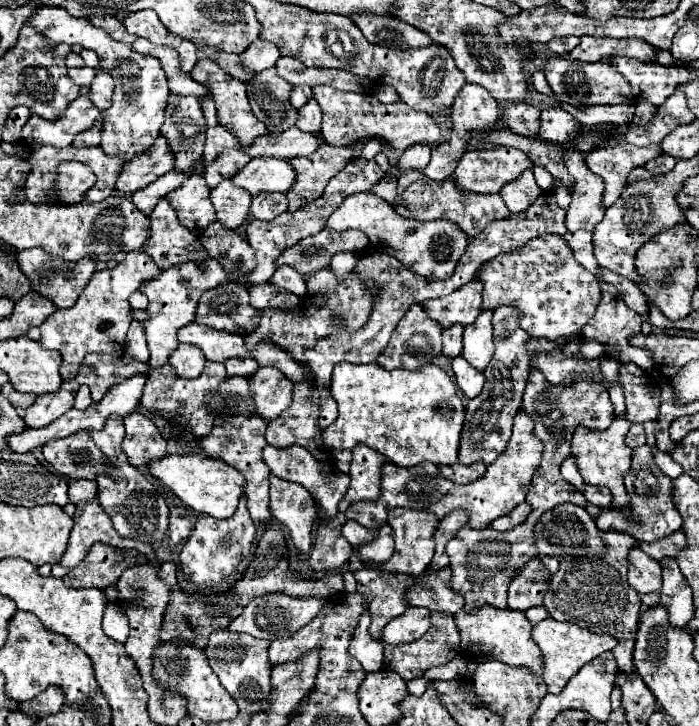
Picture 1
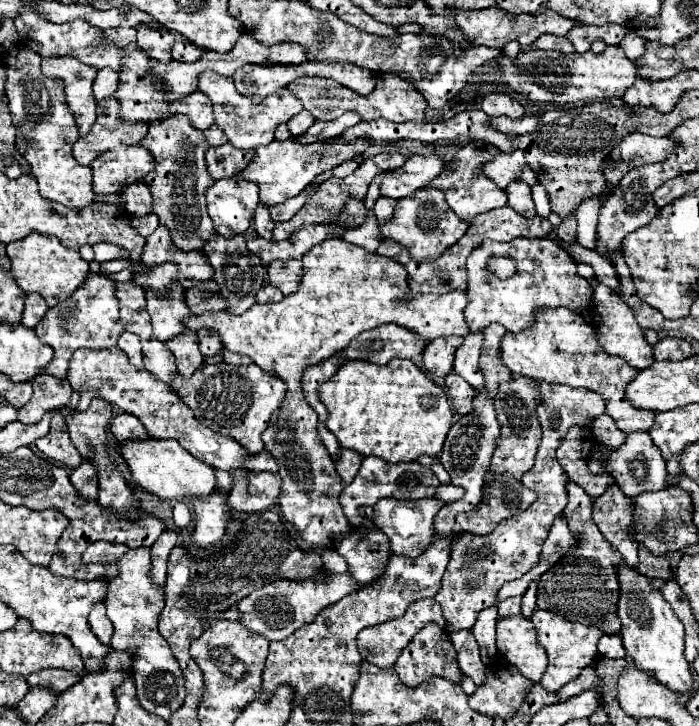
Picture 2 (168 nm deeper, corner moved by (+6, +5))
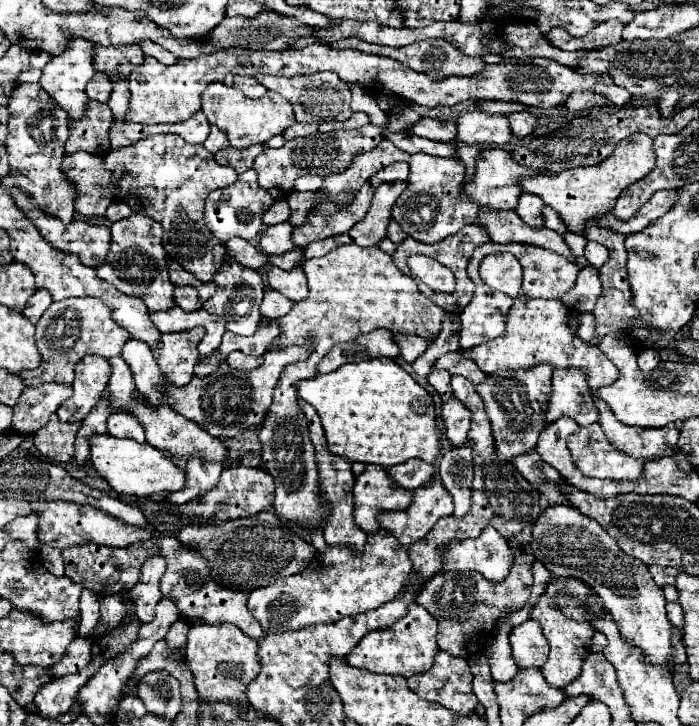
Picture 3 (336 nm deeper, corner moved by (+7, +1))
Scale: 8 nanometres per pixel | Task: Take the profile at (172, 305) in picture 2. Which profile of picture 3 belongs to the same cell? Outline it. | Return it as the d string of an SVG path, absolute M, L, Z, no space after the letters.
M132 214L130 218L112 224L112 246L106 262L96 268L98 278L110 282L124 294L134 294L144 300L150 312L160 312L172 308L176 302L172 298L174 286L166 274L166 250L162 248L162 226L144 214Z

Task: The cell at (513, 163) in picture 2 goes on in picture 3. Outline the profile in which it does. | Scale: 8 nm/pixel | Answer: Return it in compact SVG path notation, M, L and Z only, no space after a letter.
M632 134L628 140L622 140L616 146L612 156L608 156L604 162L596 166L566 170L564 174L558 174L558 176L542 176L542 174L528 176L528 178L518 180L518 184L522 186L524 192L536 194L546 204L550 204L558 212L558 216L564 220L570 232L580 234L584 230L584 222L590 216L598 212L604 212L604 214L610 212L618 194L632 182L642 180L654 166L656 166L656 154L652 146L652 138L648 138L646 134Z

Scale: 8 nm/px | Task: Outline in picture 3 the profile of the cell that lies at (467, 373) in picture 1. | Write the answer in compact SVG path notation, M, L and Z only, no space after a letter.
M452 396L442 404L442 418L446 426L444 436L452 442L452 446L462 446L468 440L472 410L462 400Z

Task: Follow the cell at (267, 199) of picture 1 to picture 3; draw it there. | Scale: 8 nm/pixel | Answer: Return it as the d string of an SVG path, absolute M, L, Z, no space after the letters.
M288 222L268 226L260 234L262 252L266 252L266 254L284 254L286 250L292 250L294 244L290 242L290 230L292 230L292 224L288 224Z

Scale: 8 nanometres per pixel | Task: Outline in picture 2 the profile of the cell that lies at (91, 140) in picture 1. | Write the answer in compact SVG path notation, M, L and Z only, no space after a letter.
M71 56L43 58L41 70L47 78L57 78L65 84L65 98L77 120L79 134L87 136L91 126L95 124L97 102L95 102L91 84L95 80L97 70Z

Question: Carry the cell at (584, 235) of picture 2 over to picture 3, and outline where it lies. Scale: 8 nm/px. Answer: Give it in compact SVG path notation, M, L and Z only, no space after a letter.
M588 242L586 250L584 250L584 256L594 268L600 268L606 262L606 258L608 258L608 250L602 244L598 244L598 242Z

